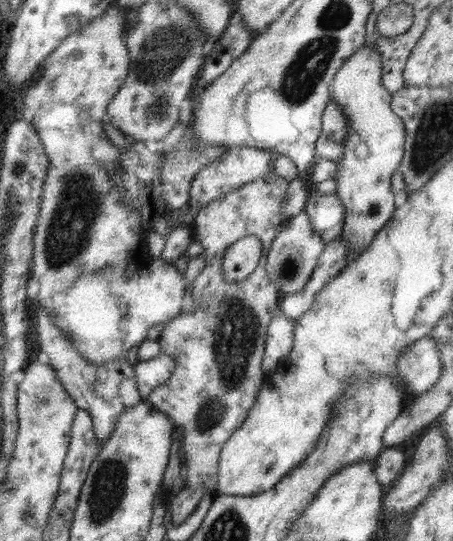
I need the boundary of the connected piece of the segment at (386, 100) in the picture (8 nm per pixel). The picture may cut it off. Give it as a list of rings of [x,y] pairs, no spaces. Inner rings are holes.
[[[363,44],[349,56],[330,84],[333,101],[341,107],[349,133],[343,142],[343,157],[336,194],[345,206],[341,238],[345,238],[353,257],[365,250],[377,232],[387,224],[398,199],[391,192],[391,175],[401,165],[404,154],[405,126],[393,113],[393,93],[382,84],[381,52],[373,44]]]

